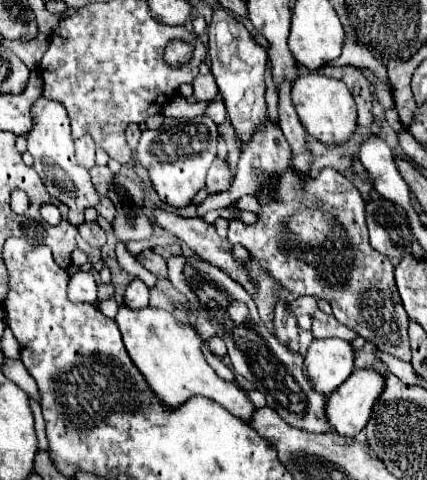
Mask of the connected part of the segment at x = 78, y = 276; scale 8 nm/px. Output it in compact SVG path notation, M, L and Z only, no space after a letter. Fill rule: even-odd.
M75 272L69 280L69 300L97 302L97 282L91 272Z

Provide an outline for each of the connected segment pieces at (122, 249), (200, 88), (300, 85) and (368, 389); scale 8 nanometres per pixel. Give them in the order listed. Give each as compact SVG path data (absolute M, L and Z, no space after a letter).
M118 241L116 245L116 257L119 266L121 266L125 272L129 272L131 276L135 276L135 278L143 280L149 288L153 288L153 286L157 284L157 278L137 262L137 256L133 256L133 254L127 250L125 242Z
M199 74L191 84L193 84L193 98L197 102L213 102L219 94L219 88L211 74L205 74L205 76Z
M317 72L303 74L297 78L297 82L293 82L291 100L301 118L301 124L319 142L343 144L355 132L355 126L357 126L355 102L353 102L353 96L349 94L347 86L341 80L333 80L323 74L317 74Z
M355 370L329 398L325 416L335 434L357 436L371 414L373 402L383 390L383 378L377 370Z

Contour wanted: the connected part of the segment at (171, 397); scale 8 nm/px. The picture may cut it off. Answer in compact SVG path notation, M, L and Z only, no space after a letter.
M123 304L123 308L119 308L115 322L123 334L123 342L131 360L141 370L153 392L159 394L159 398L167 406L175 408L191 396L199 394L209 400L215 400L241 420L249 420L253 416L255 406L247 400L245 392L215 374L215 370L207 364L207 360L201 354L201 340L195 334L195 330L187 324L177 322L171 312L151 306L131 310Z

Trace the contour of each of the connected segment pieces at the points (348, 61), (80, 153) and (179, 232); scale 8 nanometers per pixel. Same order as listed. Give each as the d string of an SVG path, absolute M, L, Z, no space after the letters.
M351 36L345 38L345 46L343 46L343 54L331 62L333 66L355 66L355 68L365 68L369 72L373 72L377 76L379 82L387 84L389 90L391 90L391 84L389 84L389 76L387 76L387 68L369 52L365 50L361 44L357 44Z
M83 136L75 142L75 154L77 154L77 162L87 170L95 166L95 144L89 136Z
M155 208L155 210L153 210L153 222L155 222L159 228L163 228L165 232L169 232L169 234L177 236L179 240L183 240L183 244L189 246L197 256L201 256L203 260L215 264L215 266L221 268L223 272L227 272L227 274L229 274L233 280L237 280L249 294L255 294L255 286L253 286L253 282L251 282L251 278L249 278L249 274L247 274L247 268L245 268L241 262L233 260L233 256L231 256L231 244L229 244L227 240L221 240L221 238L217 236L213 224L207 224L203 218L183 218L183 216L177 216L177 214L173 214L173 212L167 212L167 210L163 210L163 208Z

